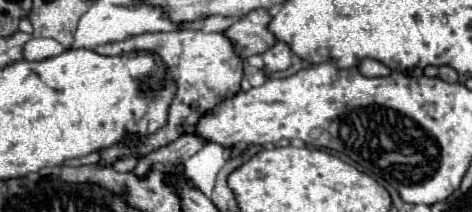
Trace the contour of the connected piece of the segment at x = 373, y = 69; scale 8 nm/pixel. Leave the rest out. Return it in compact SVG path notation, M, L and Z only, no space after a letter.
M364 59L360 65L358 65L360 73L366 75L366 77L380 77L380 75L390 75L390 69L384 67L382 63L374 61L374 59Z

